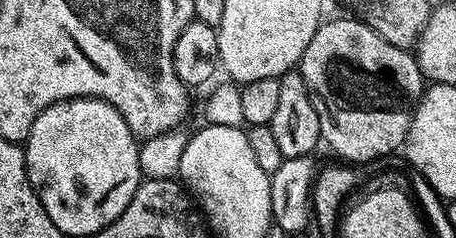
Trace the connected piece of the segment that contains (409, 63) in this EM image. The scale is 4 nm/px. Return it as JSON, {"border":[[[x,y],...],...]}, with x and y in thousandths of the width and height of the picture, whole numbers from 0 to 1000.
{"border":[[[774,67],[708,88],[684,185],[667,202],[658,303],[680,391],[693,487],[702,487],[704,592],[768,689],[820,681],[862,630],[884,626],[890,559],[899,550],[899,483],[930,391],[925,290],[899,210],[879,210],[833,155],[816,113]]]}

